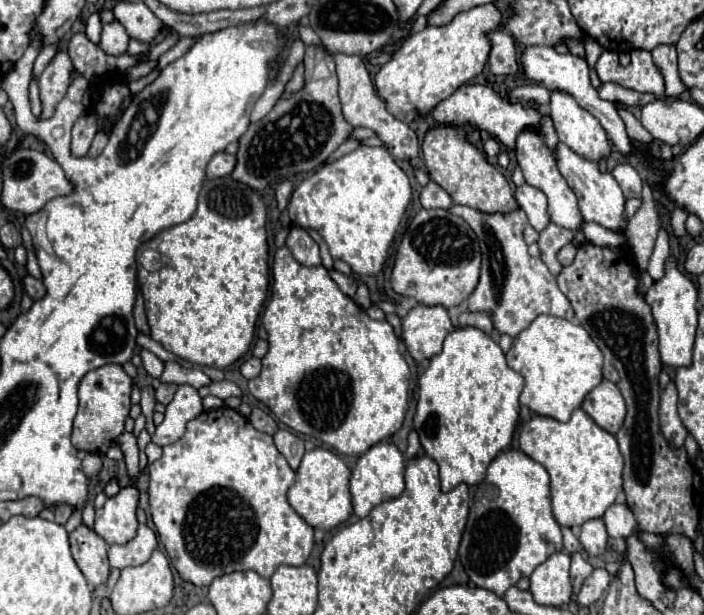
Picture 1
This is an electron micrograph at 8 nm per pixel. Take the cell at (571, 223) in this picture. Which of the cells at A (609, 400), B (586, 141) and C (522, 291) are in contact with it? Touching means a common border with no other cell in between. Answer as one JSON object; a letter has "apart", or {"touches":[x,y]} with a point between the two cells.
{"A":"apart","B":{"touches":[553,126]},"C":"apart"}

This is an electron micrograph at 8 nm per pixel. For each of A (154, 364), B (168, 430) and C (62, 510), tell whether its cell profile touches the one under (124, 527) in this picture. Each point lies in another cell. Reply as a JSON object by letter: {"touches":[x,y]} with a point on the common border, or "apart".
{"A":"apart","B":"apart","C":"apart"}

